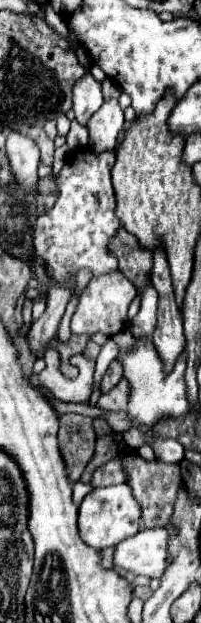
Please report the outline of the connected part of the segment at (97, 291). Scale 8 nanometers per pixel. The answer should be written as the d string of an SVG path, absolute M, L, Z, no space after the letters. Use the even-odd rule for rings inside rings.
M112 271L112 273L106 273L106 275L100 275L100 277L94 277L86 291L82 293L82 299L72 315L72 333L74 335L92 335L96 331L112 337L116 335L118 331L122 331L126 327L126 313L128 313L128 305L132 303L136 295L136 287L120 273L120 271Z

